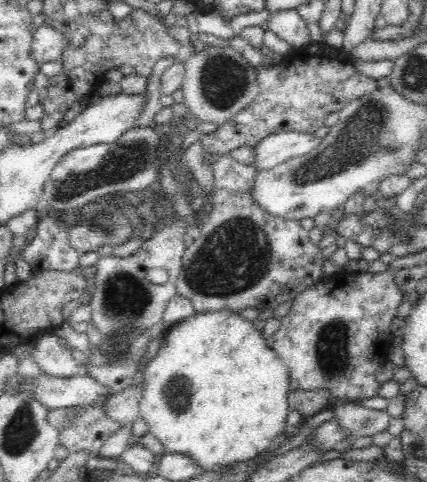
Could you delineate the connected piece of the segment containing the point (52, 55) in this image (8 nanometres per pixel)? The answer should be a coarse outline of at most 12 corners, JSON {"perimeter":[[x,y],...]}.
{"perimeter":[[44,23],[34,31],[38,64],[60,60],[66,37]]}

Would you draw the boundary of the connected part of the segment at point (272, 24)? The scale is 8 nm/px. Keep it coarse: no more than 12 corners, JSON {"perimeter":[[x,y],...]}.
{"perimeter":[[295,9],[273,14],[265,29],[292,46],[310,43],[308,24]]}

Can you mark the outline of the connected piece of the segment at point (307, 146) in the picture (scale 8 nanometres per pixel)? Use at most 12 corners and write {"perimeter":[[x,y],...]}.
{"perimeter":[[292,129],[270,134],[252,147],[256,172],[310,153],[320,142]]}

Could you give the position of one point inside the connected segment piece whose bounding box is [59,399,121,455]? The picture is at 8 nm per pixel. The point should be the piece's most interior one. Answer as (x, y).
(91, 428)

